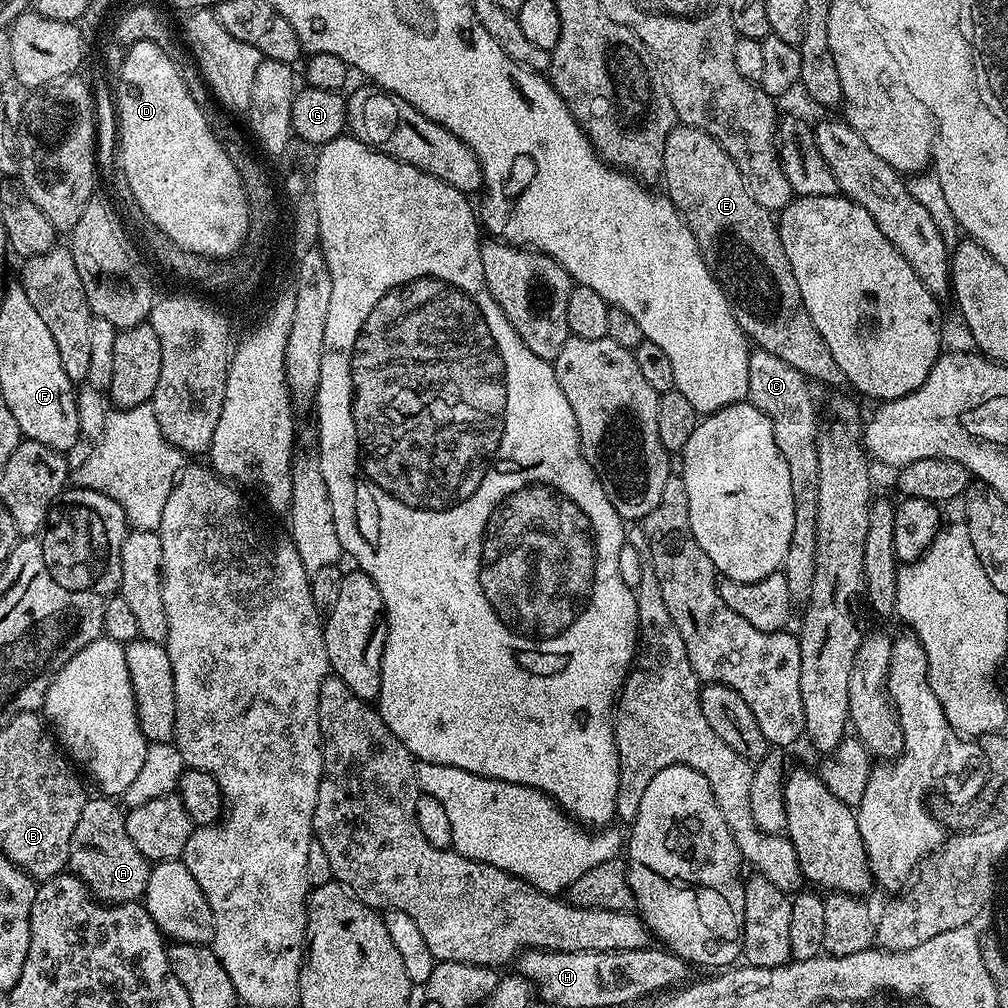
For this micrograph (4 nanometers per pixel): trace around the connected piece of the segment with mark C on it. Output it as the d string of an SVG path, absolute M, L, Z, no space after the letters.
M753 351L748 358L747 399L774 426L774 440L782 458L786 458L786 467L790 470L790 490L794 490L794 534L790 534L790 550L786 550L783 573L790 586L793 601L807 601L810 586L814 578L814 554L818 546L818 450L816 438L816 404L812 401L810 381L803 376L790 362L782 362L769 352Z

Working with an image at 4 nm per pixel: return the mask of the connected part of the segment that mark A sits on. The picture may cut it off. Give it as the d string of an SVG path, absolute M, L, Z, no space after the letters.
M88 798L85 806L82 807L81 818L74 828L73 837L70 838L68 868L72 875L78 877L91 890L97 900L106 904L131 904L143 897L148 885L150 862L141 854L138 846L134 846L130 834L126 834L125 813L122 811L121 805L112 798L99 799Z

